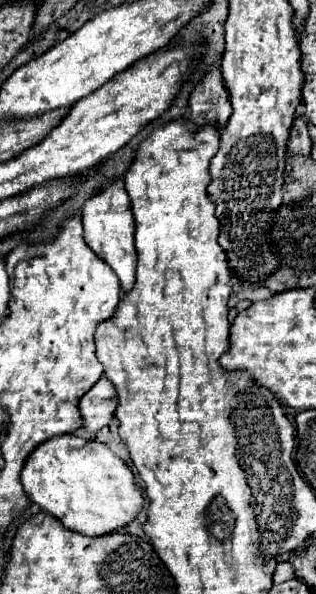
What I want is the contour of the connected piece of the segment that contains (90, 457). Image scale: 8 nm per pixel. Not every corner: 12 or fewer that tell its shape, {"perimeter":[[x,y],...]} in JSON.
{"perimeter":[[77,435],[41,443],[27,497],[67,529],[117,533],[143,509],[133,471]]}

